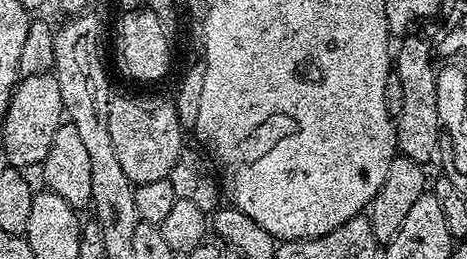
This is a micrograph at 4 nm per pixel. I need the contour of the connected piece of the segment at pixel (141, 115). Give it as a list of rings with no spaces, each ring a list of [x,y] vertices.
[[[111,96],[108,107],[108,131],[112,135],[112,148],[116,150],[116,159],[120,159],[120,167],[124,175],[128,175],[128,179],[135,186],[167,180],[173,171],[173,165],[184,150],[184,144],[182,144],[184,130],[176,115],[173,100],[167,98],[165,101],[162,97]]]

